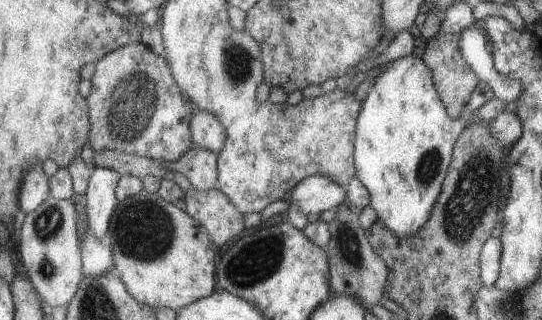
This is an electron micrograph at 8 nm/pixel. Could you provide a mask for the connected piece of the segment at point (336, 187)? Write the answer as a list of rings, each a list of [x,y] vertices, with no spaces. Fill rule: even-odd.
[[[314,175],[293,185],[289,189],[287,197],[289,197],[285,202],[287,207],[297,205],[303,215],[308,213],[320,214],[325,210],[333,210],[339,203],[344,203],[346,189],[327,177]]]

